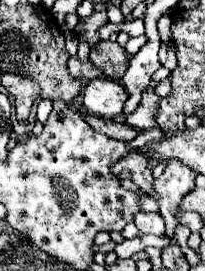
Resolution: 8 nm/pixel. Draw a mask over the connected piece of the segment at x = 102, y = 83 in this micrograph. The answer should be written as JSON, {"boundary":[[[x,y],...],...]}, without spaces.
{"boundary":[[[102,77],[90,81],[82,95],[84,95],[84,107],[92,115],[104,119],[114,119],[116,115],[120,115],[128,99],[128,93],[118,81]]]}

